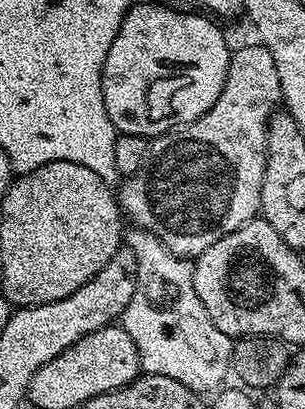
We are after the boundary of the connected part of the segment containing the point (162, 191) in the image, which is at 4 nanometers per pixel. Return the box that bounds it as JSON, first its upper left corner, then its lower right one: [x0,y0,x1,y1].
[118,45,281,257]

